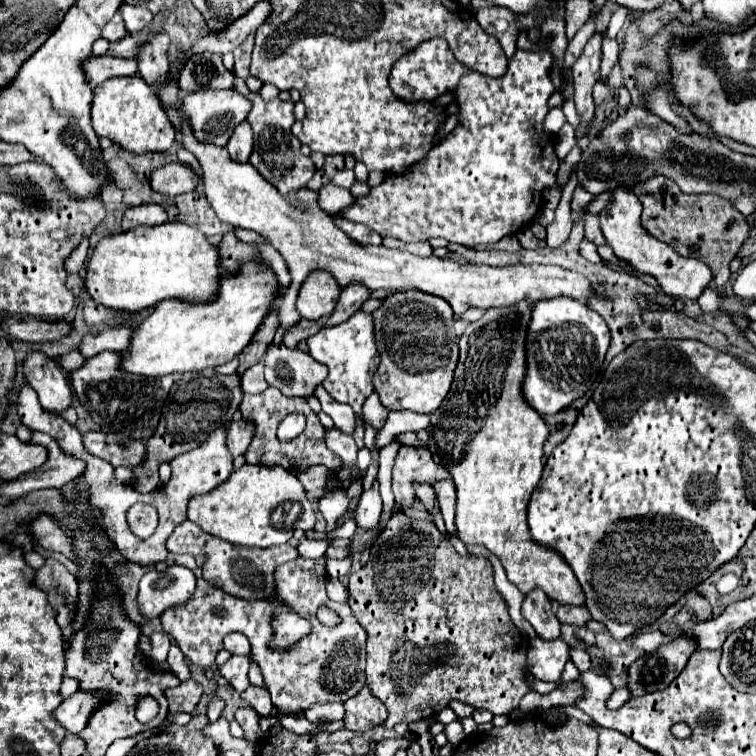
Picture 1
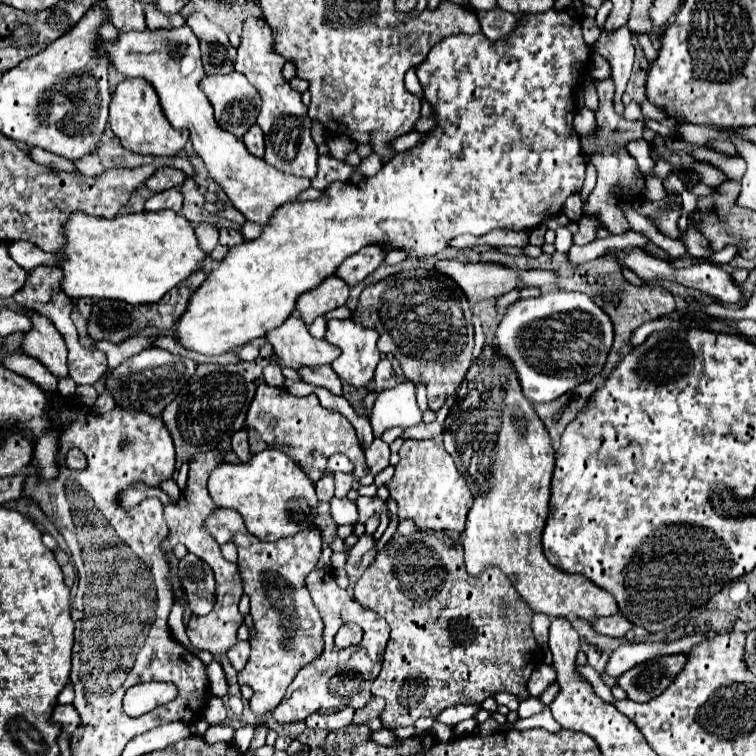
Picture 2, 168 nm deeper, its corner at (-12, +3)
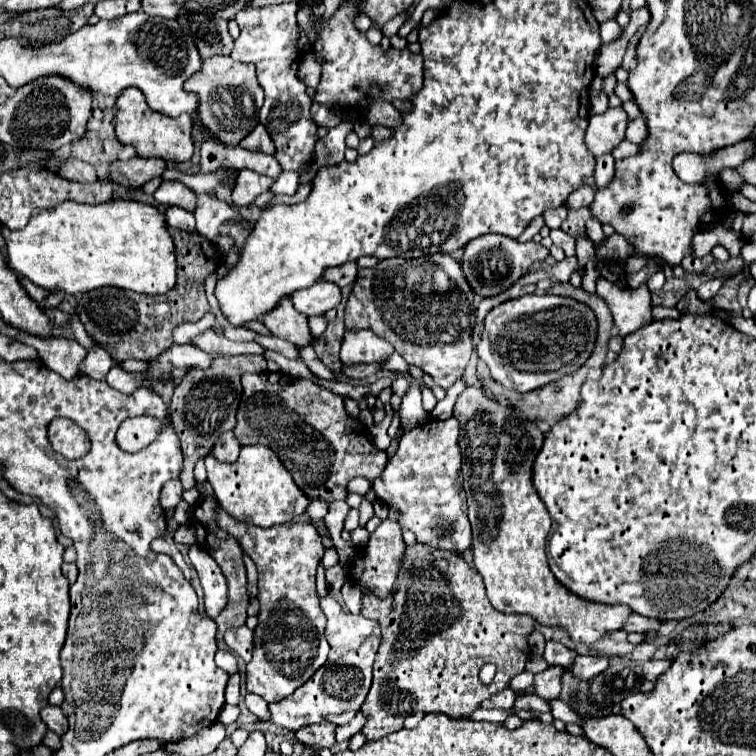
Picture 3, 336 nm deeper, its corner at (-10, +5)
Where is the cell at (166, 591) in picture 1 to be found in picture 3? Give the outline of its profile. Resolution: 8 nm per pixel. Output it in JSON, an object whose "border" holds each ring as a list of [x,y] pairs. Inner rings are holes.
{"border":[[[192,544],[188,550],[190,562],[198,572],[202,590],[204,590],[204,608],[210,618],[218,616],[218,612],[226,606],[226,578],[222,570],[214,562],[214,558],[198,544]]]}

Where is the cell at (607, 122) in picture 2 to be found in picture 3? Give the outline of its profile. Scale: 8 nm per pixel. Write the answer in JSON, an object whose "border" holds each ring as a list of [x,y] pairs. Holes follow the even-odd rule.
{"border":[[[600,94],[596,98],[592,98],[592,102],[589,103],[590,114],[602,114],[608,110],[608,96],[606,94]]]}

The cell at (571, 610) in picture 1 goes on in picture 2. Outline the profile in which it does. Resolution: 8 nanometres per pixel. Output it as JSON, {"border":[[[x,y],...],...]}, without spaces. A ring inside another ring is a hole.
{"border":[[[622,614],[600,618],[594,622],[594,628],[606,636],[612,636],[612,638],[624,638],[630,630],[634,630],[632,622],[628,622],[628,618],[624,618]]]}

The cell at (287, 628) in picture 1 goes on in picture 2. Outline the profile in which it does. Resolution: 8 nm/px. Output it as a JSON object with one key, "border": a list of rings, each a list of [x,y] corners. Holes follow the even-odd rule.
{"border":[[[218,508],[212,518],[208,518],[206,526],[220,544],[234,540],[238,546],[238,564],[244,592],[250,596],[250,614],[254,622],[254,636],[248,640],[252,650],[250,662],[238,672],[238,682],[248,684],[254,690],[250,708],[254,714],[264,716],[280,704],[300,668],[314,662],[324,648],[324,624],[306,588],[306,576],[314,570],[320,558],[322,536],[316,526],[310,526],[292,538],[280,538],[280,542],[260,542],[256,536],[248,534],[236,510],[224,508]]]}

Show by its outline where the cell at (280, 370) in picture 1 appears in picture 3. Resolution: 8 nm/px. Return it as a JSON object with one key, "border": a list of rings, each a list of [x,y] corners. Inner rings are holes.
{"border":[[[282,300],[282,306],[262,318],[264,326],[282,340],[288,340],[296,346],[314,346],[316,336],[310,332],[308,318],[298,314],[290,300]]]}

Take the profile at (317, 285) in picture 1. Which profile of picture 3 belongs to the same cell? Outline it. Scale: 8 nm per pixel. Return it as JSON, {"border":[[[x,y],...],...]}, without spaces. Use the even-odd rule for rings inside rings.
{"border":[[[318,282],[314,288],[306,288],[302,292],[294,292],[292,302],[294,308],[306,316],[326,314],[330,308],[336,308],[340,304],[340,288],[332,282]]]}

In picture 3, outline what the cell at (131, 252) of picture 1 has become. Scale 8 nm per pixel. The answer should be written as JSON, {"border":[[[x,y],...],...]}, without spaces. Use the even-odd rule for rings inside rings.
{"border":[[[110,200],[104,204],[80,204],[64,202],[50,210],[34,212],[26,228],[10,232],[2,228],[6,240],[6,258],[8,266],[20,276],[32,280],[34,284],[54,290],[60,288],[66,294],[84,294],[96,288],[114,286],[140,294],[166,294],[174,288],[176,278],[176,252],[174,238],[170,236],[166,216],[150,204],[128,202],[128,200]]]}

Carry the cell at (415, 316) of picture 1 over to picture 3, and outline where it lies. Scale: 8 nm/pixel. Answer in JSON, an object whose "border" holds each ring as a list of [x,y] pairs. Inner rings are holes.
{"border":[[[434,254],[434,274],[424,276],[418,274],[418,280],[434,280],[434,290],[406,290],[408,270],[418,268],[414,262],[388,258],[382,260],[374,268],[360,268],[356,284],[348,296],[346,304],[346,328],[370,328],[382,340],[394,344],[394,350],[412,366],[422,368],[426,374],[434,378],[434,382],[442,388],[450,388],[458,378],[462,378],[464,368],[472,356],[472,328],[476,322],[476,306],[474,292],[466,282],[460,264],[448,254]]]}

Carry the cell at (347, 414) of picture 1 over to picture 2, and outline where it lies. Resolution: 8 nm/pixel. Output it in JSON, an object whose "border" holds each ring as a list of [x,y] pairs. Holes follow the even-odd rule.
{"border":[[[314,366],[314,368],[308,368],[308,370],[296,370],[300,374],[302,380],[310,382],[310,384],[316,384],[316,386],[322,386],[326,390],[330,390],[332,394],[342,394],[342,382],[340,378],[336,376],[336,372],[332,370],[332,366]]]}

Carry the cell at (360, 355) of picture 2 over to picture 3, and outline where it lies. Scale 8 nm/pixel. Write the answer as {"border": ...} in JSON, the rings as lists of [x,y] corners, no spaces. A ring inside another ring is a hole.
{"border":[[[346,330],[340,348],[340,362],[344,366],[370,364],[374,360],[382,360],[394,352],[392,344],[374,336],[370,330]]]}

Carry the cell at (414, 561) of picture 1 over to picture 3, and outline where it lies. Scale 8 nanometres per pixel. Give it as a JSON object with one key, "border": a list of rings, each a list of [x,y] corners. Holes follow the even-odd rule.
{"border":[[[418,544],[416,550],[414,546],[406,546],[406,554],[398,572],[398,584],[392,592],[394,604],[388,604],[388,610],[384,606],[384,612],[380,612],[378,598],[372,594],[362,594],[360,614],[364,618],[370,618],[372,614],[372,618],[376,618],[382,628],[382,644],[376,654],[372,688],[362,704],[362,712],[368,718],[362,732],[368,740],[376,740],[390,732],[402,730],[404,720],[416,712],[446,714],[450,718],[468,716],[478,708],[482,700],[490,698],[498,690],[504,690],[510,678],[524,672],[524,666],[530,658],[528,636],[534,630],[534,620],[530,616],[502,616],[500,612],[494,612],[486,600],[482,578],[460,554],[448,552],[446,558],[438,558],[438,552],[434,550],[432,560],[426,560],[426,556],[428,550],[424,546],[422,550]],[[484,664],[496,666],[496,676],[490,686],[484,686],[480,680],[480,668]]]}

